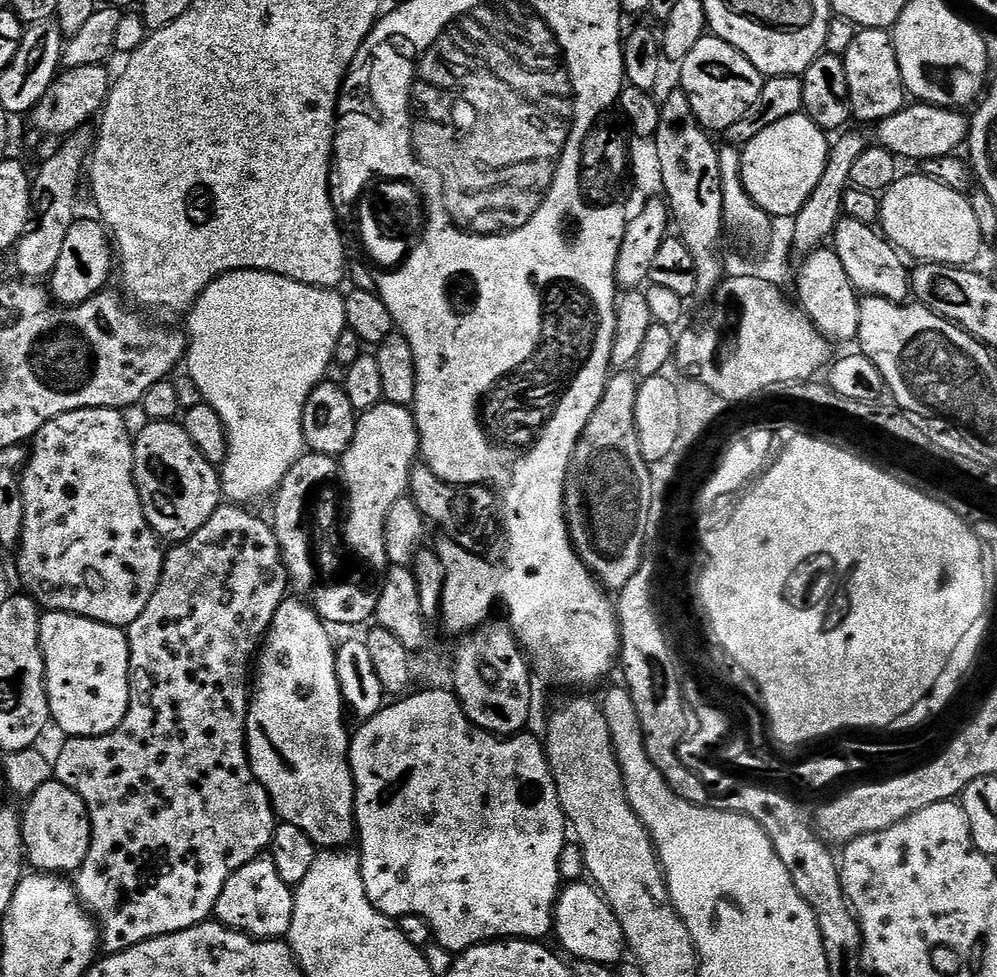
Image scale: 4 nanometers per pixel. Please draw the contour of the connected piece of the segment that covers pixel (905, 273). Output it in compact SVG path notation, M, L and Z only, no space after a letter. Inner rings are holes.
M841 218L836 223L832 234L831 243L834 251L846 269L846 278L856 288L857 293L864 296L881 296L887 300L904 302L910 296L910 268L905 257L897 249L893 248L873 225L854 222L847 218Z

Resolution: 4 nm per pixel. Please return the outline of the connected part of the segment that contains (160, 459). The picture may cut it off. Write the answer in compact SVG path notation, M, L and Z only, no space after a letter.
M153 420L135 433L134 478L148 524L164 542L189 540L222 503L222 485L217 465L210 463L190 442L183 423Z

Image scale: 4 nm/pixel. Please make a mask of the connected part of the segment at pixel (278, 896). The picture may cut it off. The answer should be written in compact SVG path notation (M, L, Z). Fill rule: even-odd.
M261 854L226 878L226 886L222 886L222 894L218 894L214 916L219 923L236 932L245 932L255 940L279 940L287 937L293 914L293 885L282 882L271 855Z

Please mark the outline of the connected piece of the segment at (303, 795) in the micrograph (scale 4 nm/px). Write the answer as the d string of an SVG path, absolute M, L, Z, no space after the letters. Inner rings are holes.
M285 598L278 606L278 610L268 627L268 632L264 635L258 649L258 659L254 664L254 691L248 701L248 730L246 733L248 763L252 765L252 772L256 776L256 781L268 791L268 796L272 799L272 807L283 823L298 826L298 830L302 830L302 834L306 834L315 842L317 849L343 848L351 845L351 840L353 843L358 829L356 826L356 783L352 781L352 769L350 767L350 732L344 729L346 709L338 686L338 674L336 673L337 645L333 643L330 634L327 632L327 626L321 620L315 607L309 601L308 604L304 601L307 599L296 599L300 600Z

